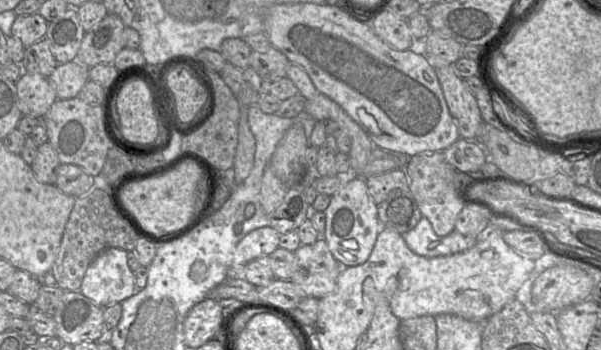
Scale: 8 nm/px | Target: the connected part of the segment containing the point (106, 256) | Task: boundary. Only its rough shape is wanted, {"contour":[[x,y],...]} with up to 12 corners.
{"contour":[[101,252],[79,291],[102,308],[134,295],[128,252]]}

